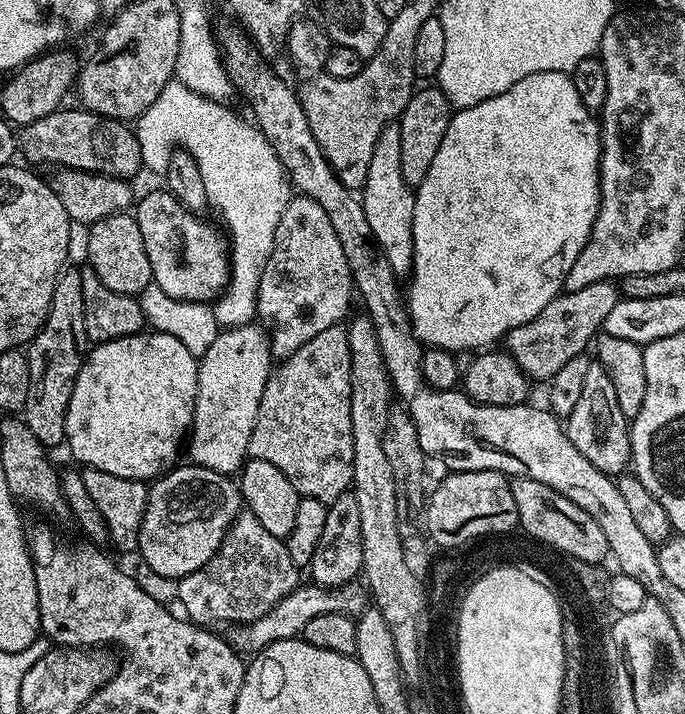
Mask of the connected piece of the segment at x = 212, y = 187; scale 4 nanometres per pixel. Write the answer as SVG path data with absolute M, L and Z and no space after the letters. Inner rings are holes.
M173 78L154 98L154 102L134 121L134 131L138 138L138 150L142 150L142 165L152 172L167 173L168 159L176 149L183 150L194 158L198 171L202 174L202 182L206 186L206 198L211 211L220 212L224 224L228 227L226 240L230 245L230 275L228 283L218 299L212 304L216 322L221 329L241 328L253 323L256 315L256 295L260 285L260 276L264 273L266 262L274 246L274 234L278 230L278 222L282 222L282 210L286 210L292 201L294 189L284 171L282 162L270 146L270 142L261 134L251 119L243 120L236 112L231 112L227 103L220 103L195 93L188 86Z

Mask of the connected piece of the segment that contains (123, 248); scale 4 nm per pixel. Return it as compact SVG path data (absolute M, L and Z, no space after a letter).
M127 211L110 214L87 229L88 260L87 263L96 271L98 278L118 294L139 297L142 290L152 283L150 258L146 258L146 242L142 230L138 230L135 215Z

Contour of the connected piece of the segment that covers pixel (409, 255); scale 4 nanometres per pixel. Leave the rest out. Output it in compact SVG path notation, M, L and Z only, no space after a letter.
M399 123L388 124L386 130L382 130L382 134L378 134L378 146L374 146L374 155L370 158L370 166L367 170L366 182L362 189L362 199L364 209L366 210L366 222L370 222L370 230L374 230L374 238L380 245L382 254L386 254L386 262L390 262L390 270L394 270L397 278L404 278L412 271L412 263L414 262L414 202L416 201L416 193L413 185L406 182L406 178L402 176L402 134L400 133Z

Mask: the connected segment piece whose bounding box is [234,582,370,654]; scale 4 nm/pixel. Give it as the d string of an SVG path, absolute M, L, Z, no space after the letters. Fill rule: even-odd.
M304 582L293 592L286 594L286 598L282 598L282 602L278 602L278 606L274 606L269 612L262 614L262 618L258 618L253 624L237 627L234 644L241 653L255 654L274 642L297 639L303 633L306 622L310 622L310 618L316 617L317 614L341 612L355 617L369 607L369 604L370 596L363 583L353 582L343 584L340 588L322 588L318 584Z

